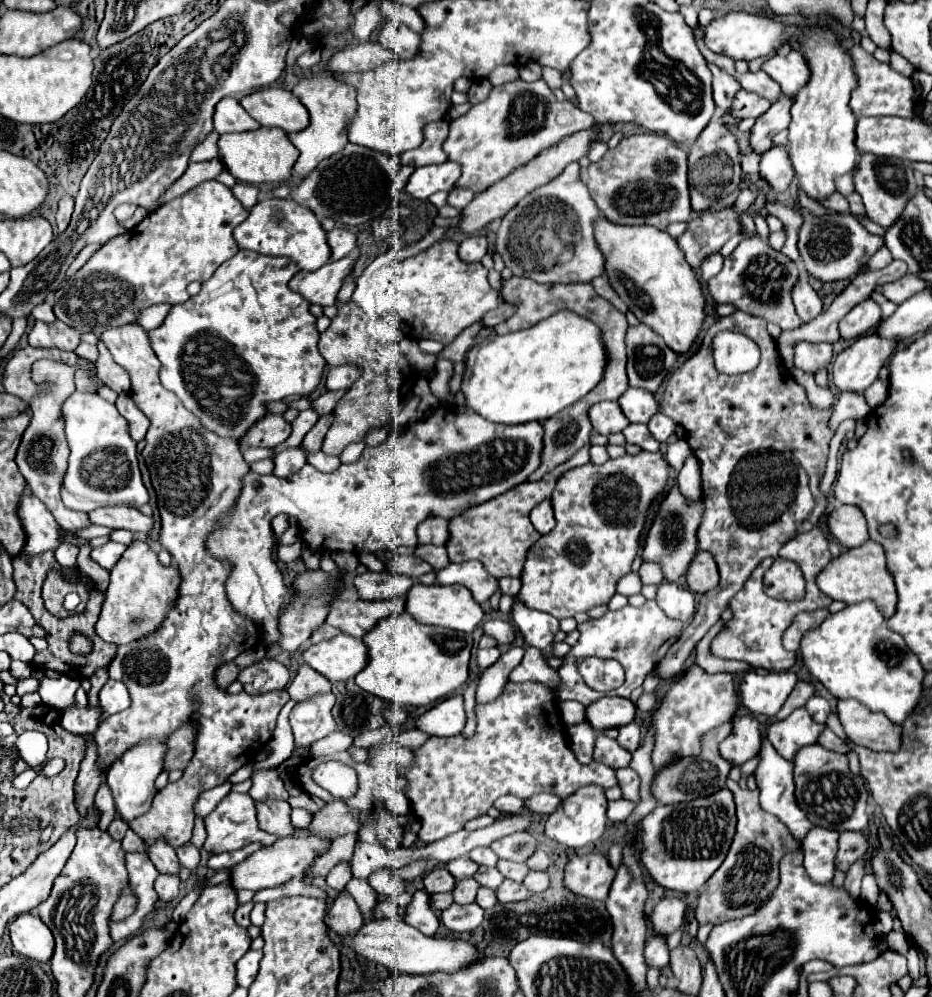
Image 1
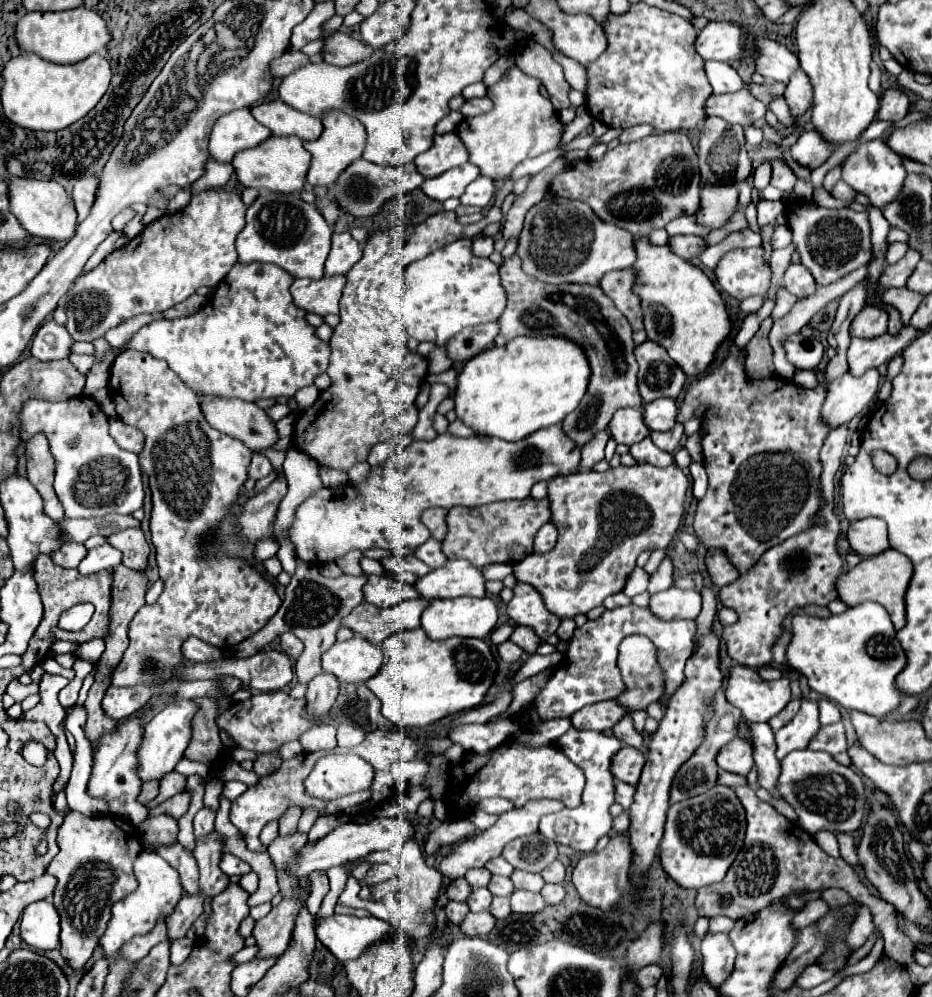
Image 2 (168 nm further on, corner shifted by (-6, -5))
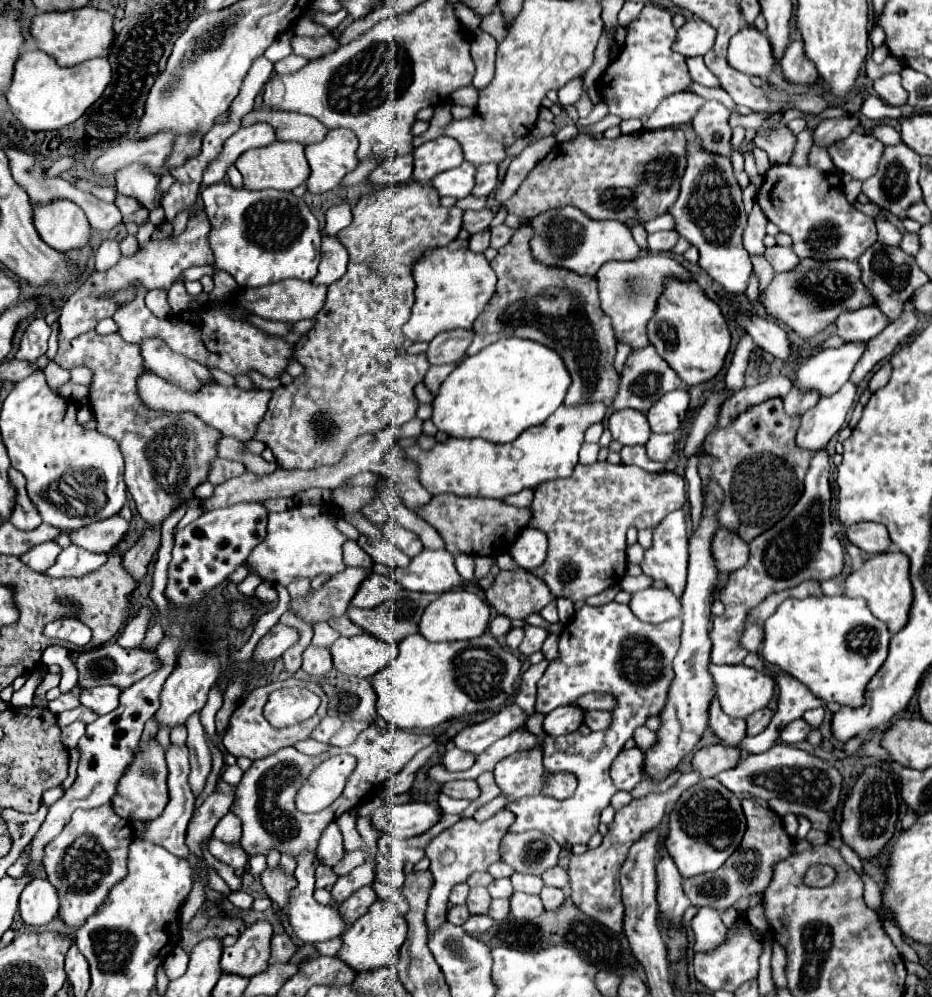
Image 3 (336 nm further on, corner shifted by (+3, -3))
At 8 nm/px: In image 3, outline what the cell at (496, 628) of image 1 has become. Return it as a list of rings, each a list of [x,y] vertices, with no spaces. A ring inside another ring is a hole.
[[[525,626],[525,628],[527,628],[527,636],[523,638],[523,644],[519,646],[519,652],[525,654],[525,656],[531,656],[533,652],[541,650],[541,644],[549,636],[549,632],[545,628],[535,628],[535,626]]]

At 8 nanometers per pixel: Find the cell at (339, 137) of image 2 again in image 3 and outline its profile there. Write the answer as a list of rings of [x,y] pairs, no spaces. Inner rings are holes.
[[[329,130],[323,142],[305,146],[305,156],[311,166],[307,188],[313,194],[323,194],[341,184],[359,164],[357,146],[351,130]]]

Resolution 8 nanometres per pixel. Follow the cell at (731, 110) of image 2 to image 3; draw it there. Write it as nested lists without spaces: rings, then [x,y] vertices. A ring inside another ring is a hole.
[[[677,92],[661,100],[649,120],[643,124],[645,130],[661,130],[679,124],[687,124],[693,120],[695,112],[703,106],[703,98],[691,92]]]

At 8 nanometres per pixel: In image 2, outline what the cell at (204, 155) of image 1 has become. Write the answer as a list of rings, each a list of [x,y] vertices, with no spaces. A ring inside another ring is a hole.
[[[208,156],[202,178],[192,186],[196,192],[202,192],[206,186],[224,186],[230,180],[232,172],[234,172],[234,168],[228,162],[218,162],[214,156]]]

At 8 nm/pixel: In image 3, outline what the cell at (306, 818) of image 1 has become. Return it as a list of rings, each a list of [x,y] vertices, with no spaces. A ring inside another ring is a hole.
[[[303,852],[303,856],[297,858],[297,870],[295,870],[295,878],[297,878],[297,886],[289,892],[289,902],[285,906],[287,912],[287,922],[291,926],[291,930],[295,932],[295,936],[303,942],[323,942],[327,938],[335,938],[345,934],[347,924],[343,922],[341,914],[337,910],[333,910],[331,906],[323,906],[319,902],[315,902],[313,898],[313,888],[315,888],[315,868],[317,868],[319,860],[311,854],[311,852]]]

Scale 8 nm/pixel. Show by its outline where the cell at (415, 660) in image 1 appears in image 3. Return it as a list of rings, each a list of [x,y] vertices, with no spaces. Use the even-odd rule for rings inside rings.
[[[489,632],[475,640],[463,640],[453,644],[433,644],[427,642],[421,634],[411,634],[407,640],[399,642],[399,652],[387,668],[379,670],[369,678],[379,700],[377,714],[387,724],[393,724],[401,730],[427,730],[435,728],[447,720],[473,714],[473,712],[495,712],[509,704],[515,696],[515,684],[521,678],[523,662],[507,646],[501,646]]]

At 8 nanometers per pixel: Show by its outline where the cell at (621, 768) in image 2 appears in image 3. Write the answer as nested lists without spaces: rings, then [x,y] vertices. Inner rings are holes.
[[[639,748],[623,750],[615,758],[615,764],[611,766],[611,778],[615,788],[631,792],[645,776],[643,764],[645,764],[645,754]]]

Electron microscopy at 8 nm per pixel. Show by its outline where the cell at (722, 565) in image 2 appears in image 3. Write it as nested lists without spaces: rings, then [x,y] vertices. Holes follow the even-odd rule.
[[[719,528],[719,532],[715,534],[715,562],[719,564],[721,574],[731,574],[739,570],[743,564],[747,564],[747,560],[749,560],[747,542],[739,534],[727,528]]]

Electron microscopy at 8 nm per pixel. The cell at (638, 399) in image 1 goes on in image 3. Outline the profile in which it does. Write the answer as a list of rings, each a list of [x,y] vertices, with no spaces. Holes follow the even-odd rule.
[[[677,388],[661,396],[659,402],[651,406],[647,412],[649,424],[653,432],[675,432],[685,420],[689,410],[689,392],[685,388]]]

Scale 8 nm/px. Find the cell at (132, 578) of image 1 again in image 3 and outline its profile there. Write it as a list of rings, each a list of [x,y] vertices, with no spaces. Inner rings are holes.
[[[111,516],[111,520],[101,520],[71,532],[71,542],[89,552],[109,552],[127,532],[129,522],[121,516]]]

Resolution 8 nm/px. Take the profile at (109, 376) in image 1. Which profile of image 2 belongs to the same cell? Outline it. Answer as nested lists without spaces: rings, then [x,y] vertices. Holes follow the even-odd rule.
[[[144,314],[142,318],[132,318],[130,322],[124,322],[124,324],[116,326],[116,328],[108,330],[106,340],[108,340],[108,344],[110,344],[112,348],[114,348],[114,346],[120,346],[120,344],[126,344],[126,340],[130,340],[136,330],[140,330],[144,324],[148,324],[148,322],[152,322],[152,320],[160,320],[160,318],[162,318],[162,314],[154,314],[154,316],[152,316],[152,314]]]

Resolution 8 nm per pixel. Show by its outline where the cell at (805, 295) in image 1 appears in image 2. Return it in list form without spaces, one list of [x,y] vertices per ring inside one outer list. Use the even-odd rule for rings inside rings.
[[[790,264],[784,274],[784,288],[798,300],[802,300],[806,296],[812,296],[816,282],[812,274],[808,274],[808,268],[804,268],[802,264]]]

